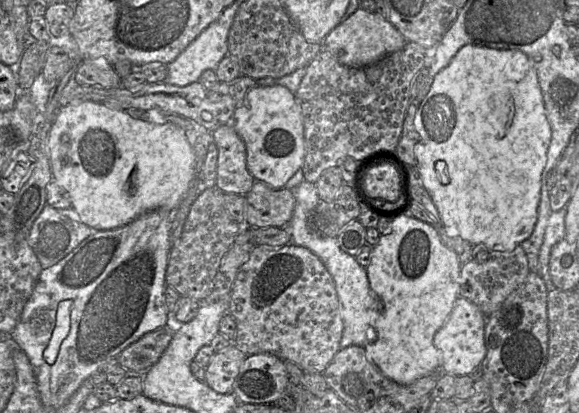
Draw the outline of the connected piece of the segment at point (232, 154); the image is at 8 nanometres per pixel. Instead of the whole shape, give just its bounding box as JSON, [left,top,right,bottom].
[213,124,256,194]

